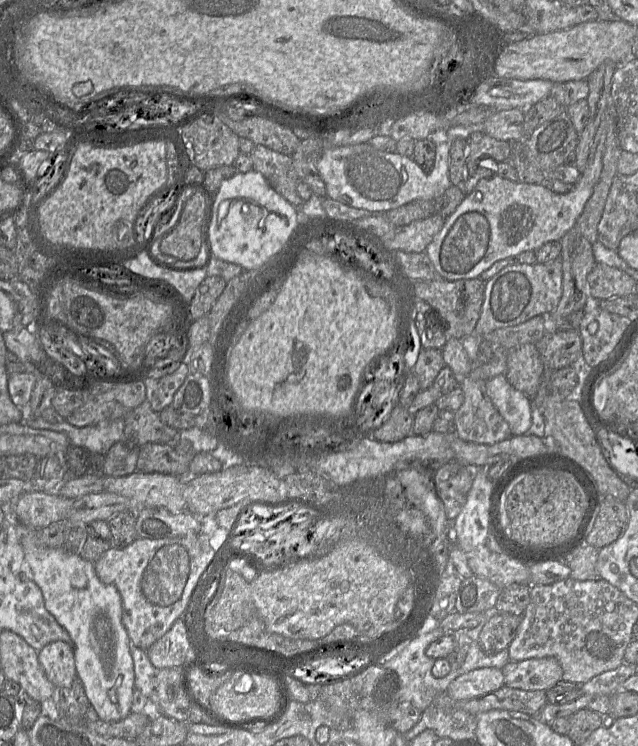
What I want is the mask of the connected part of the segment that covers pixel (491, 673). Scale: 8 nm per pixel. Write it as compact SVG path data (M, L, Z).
M481 668L470 671L454 679L446 693L454 700L471 700L485 696L504 686L501 669Z

